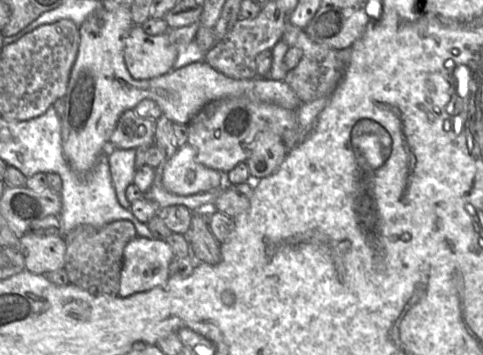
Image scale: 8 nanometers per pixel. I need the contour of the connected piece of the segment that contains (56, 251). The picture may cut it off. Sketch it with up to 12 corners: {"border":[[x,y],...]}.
{"border":[[63,235],[20,238],[25,270],[64,268]]}

